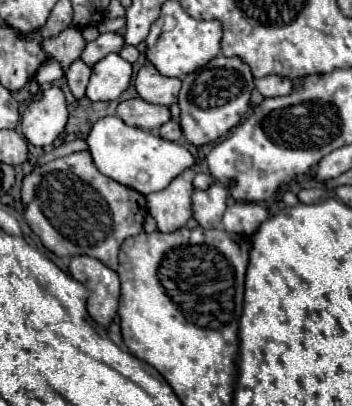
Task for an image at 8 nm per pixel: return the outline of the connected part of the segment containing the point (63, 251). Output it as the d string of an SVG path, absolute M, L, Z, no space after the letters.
M88 150L56 158L44 166L36 166L22 182L22 202L26 206L24 218L28 226L32 228L34 234L40 236L42 244L48 250L52 250L60 258L86 254L86 256L102 260L110 270L118 268L120 244L126 238L138 236L142 232L142 224L146 216L146 198L140 192L128 186L122 186L116 180L100 174Z

